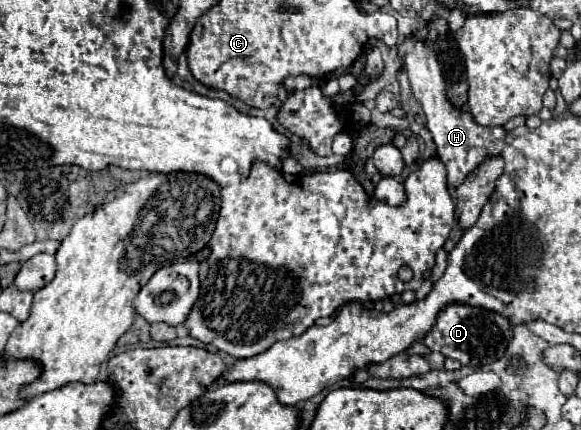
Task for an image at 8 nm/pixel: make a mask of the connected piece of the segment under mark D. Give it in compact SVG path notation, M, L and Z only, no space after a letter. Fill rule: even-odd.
M456 302L440 310L432 330L420 338L420 342L426 348L442 352L446 358L458 360L462 366L486 366L500 360L506 352L508 340L510 340L510 322L502 314Z

